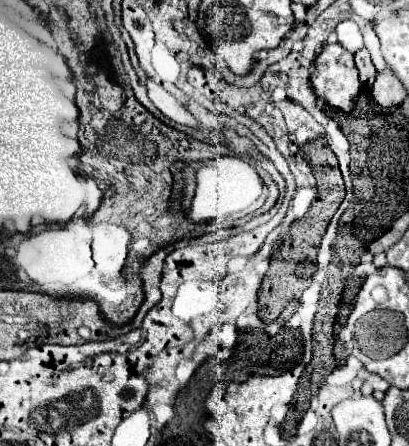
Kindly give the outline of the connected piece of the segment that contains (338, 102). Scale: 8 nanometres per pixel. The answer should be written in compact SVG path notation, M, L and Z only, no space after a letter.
M340 43L326 45L314 61L312 87L330 107L350 111L362 89L354 55Z

